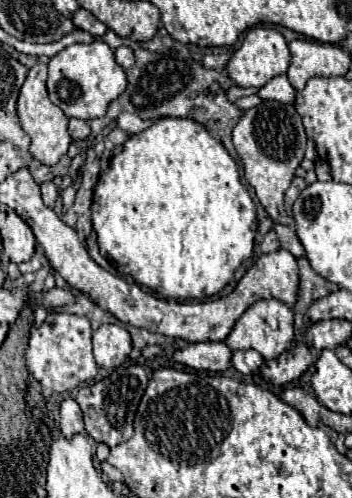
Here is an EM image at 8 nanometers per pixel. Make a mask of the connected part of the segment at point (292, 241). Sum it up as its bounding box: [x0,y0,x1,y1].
[273,222,305,258]

